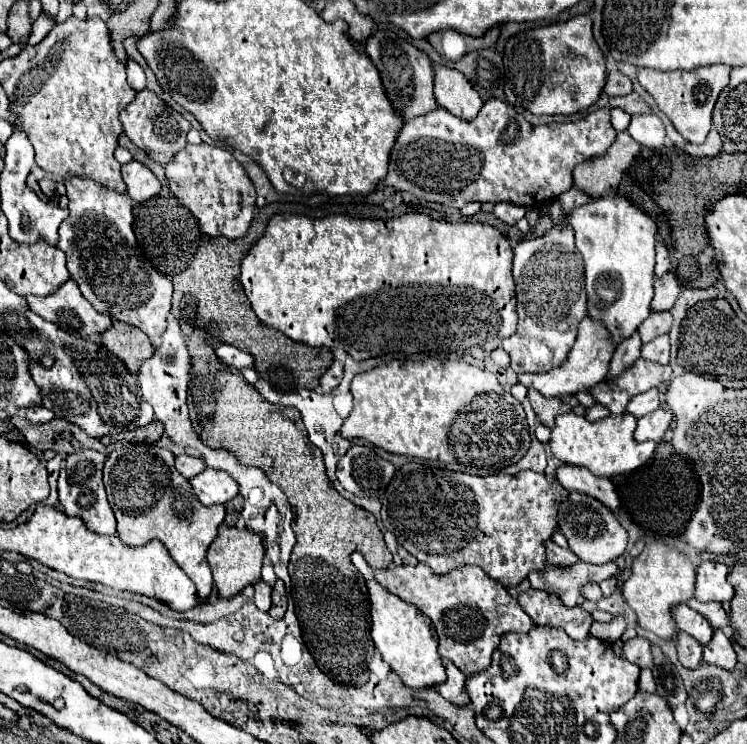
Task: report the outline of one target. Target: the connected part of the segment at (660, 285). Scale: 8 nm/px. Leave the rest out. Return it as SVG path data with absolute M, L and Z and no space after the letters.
M665 273L663 277L655 279L655 297L651 301L651 309L655 311L669 311L681 295L681 283L675 273Z

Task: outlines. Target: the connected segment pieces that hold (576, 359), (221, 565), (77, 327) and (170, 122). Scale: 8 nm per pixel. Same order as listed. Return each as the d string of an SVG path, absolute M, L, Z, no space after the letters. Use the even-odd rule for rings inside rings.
M589 315L579 323L579 335L577 341L567 357L567 365L561 365L557 369L551 369L547 373L523 373L519 375L519 383L523 383L527 389L537 389L545 397L557 397L557 395L571 395L577 391L587 391L595 383L603 381L603 377L609 371L611 357L615 353L615 343L611 341L611 333L603 321L591 319Z
M219 527L217 539L211 543L207 551L207 559L213 571L215 587L221 597L229 599L241 593L247 585L253 585L261 579L261 567L263 567L263 557L265 557L265 547L263 547L263 535L255 533L251 529L237 529L237 527Z
M73 279L61 285L59 293L47 297L27 297L33 313L39 313L43 319L63 327L67 333L81 337L97 339L101 333L113 327L111 317L101 315L93 305L81 295L79 285Z
M149 89L139 91L135 101L131 105L127 105L127 109L119 117L123 121L123 133L139 149L143 149L151 159L155 159L159 163L167 163L179 149L183 149L187 145L185 135L191 129L191 123L181 113L171 109L159 95L155 95Z

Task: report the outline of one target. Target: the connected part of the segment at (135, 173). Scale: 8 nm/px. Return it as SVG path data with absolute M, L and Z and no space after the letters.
M139 161L125 163L121 167L121 173L123 173L123 181L127 185L129 197L137 203L141 203L149 197L155 197L161 191L159 179L153 175L153 171L147 165L143 165Z

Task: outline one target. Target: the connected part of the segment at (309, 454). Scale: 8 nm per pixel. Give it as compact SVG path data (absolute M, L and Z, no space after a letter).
M205 331L201 335L187 335L185 343L193 365L187 407L195 431L207 445L231 449L245 465L263 469L289 497L293 507L297 543L291 553L289 575L295 591L295 611L299 613L303 641L309 653L333 681L361 685L361 681L367 679L367 663L375 645L369 635L367 587L351 565L349 555L361 551L373 569L389 567L393 557L385 547L375 517L335 491L325 473L323 457L319 449L309 443L303 419L295 407L269 403L243 375L233 373L217 357L215 345Z

